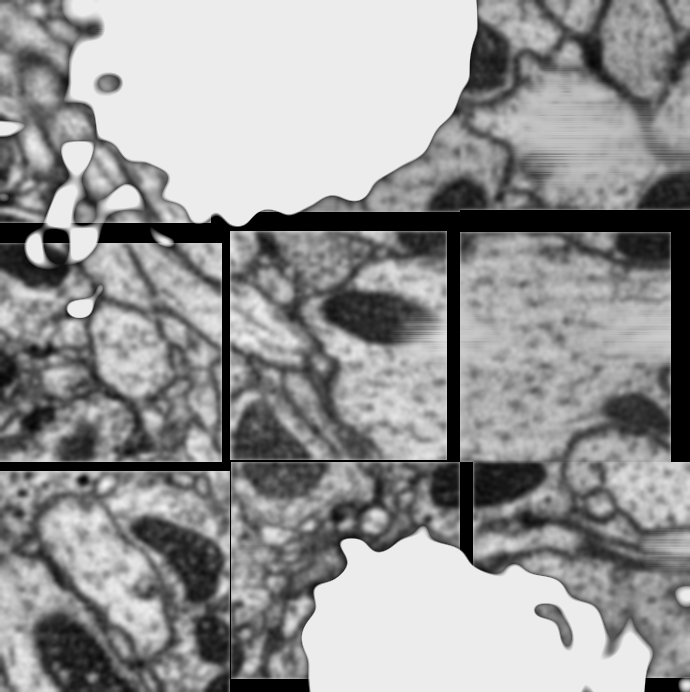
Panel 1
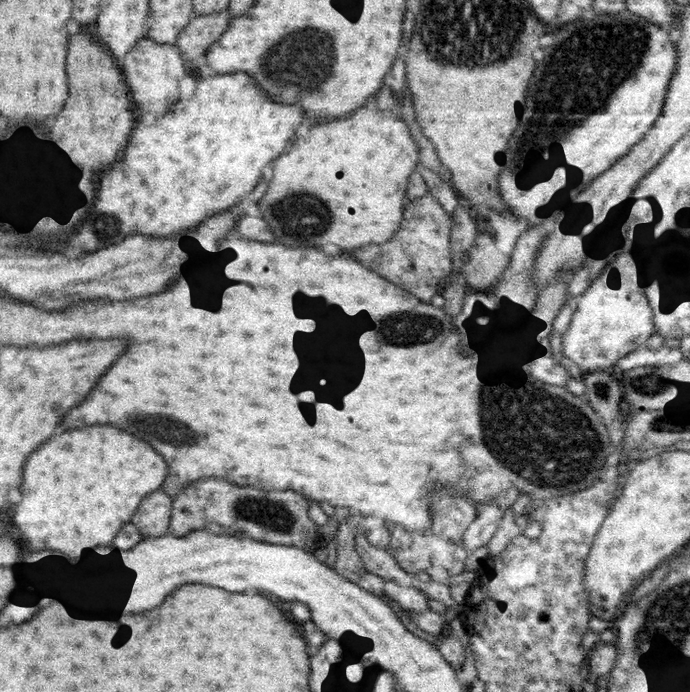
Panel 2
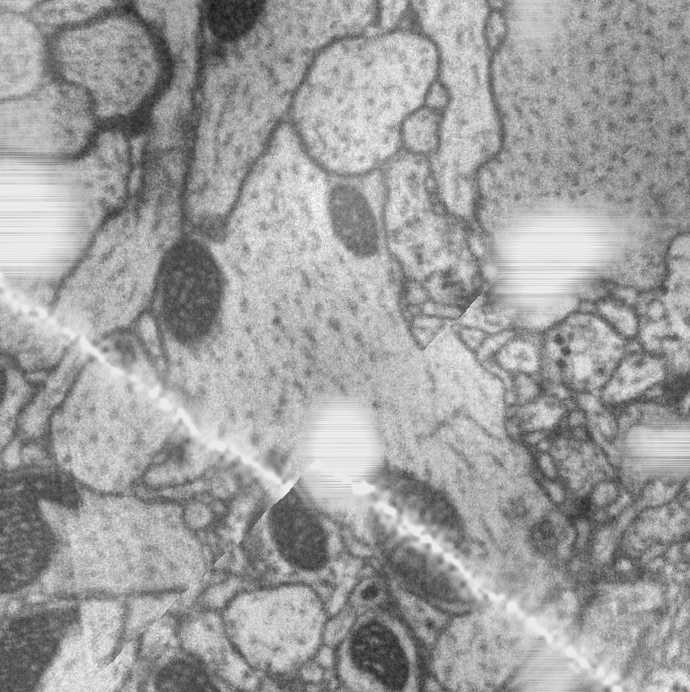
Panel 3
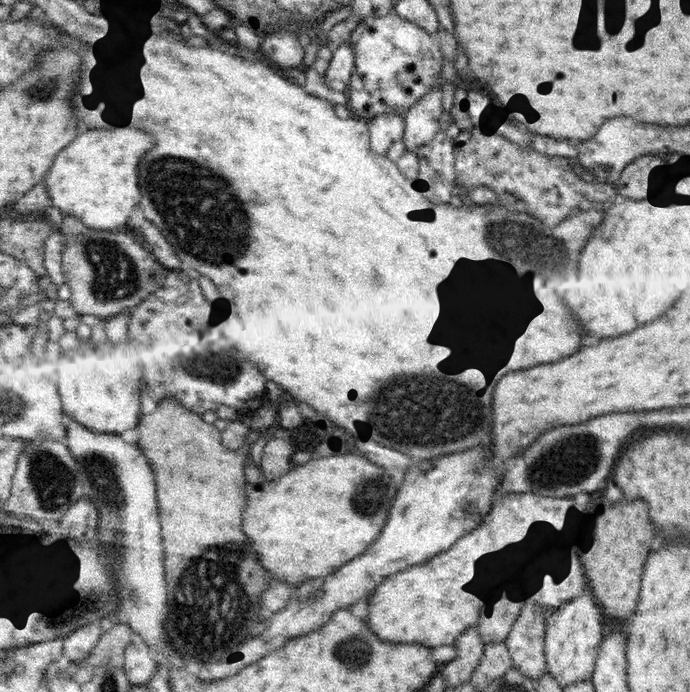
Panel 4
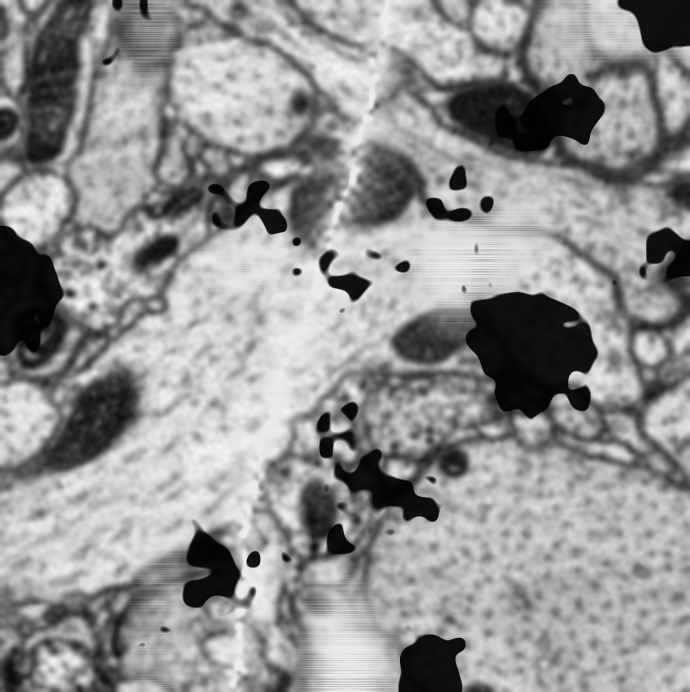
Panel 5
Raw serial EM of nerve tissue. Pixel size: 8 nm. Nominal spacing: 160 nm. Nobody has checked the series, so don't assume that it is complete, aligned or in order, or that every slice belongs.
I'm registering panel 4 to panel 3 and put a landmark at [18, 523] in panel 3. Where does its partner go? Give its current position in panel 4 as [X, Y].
[231, 609]

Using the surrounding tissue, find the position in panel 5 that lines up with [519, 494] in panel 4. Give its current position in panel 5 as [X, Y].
[466, 89]

